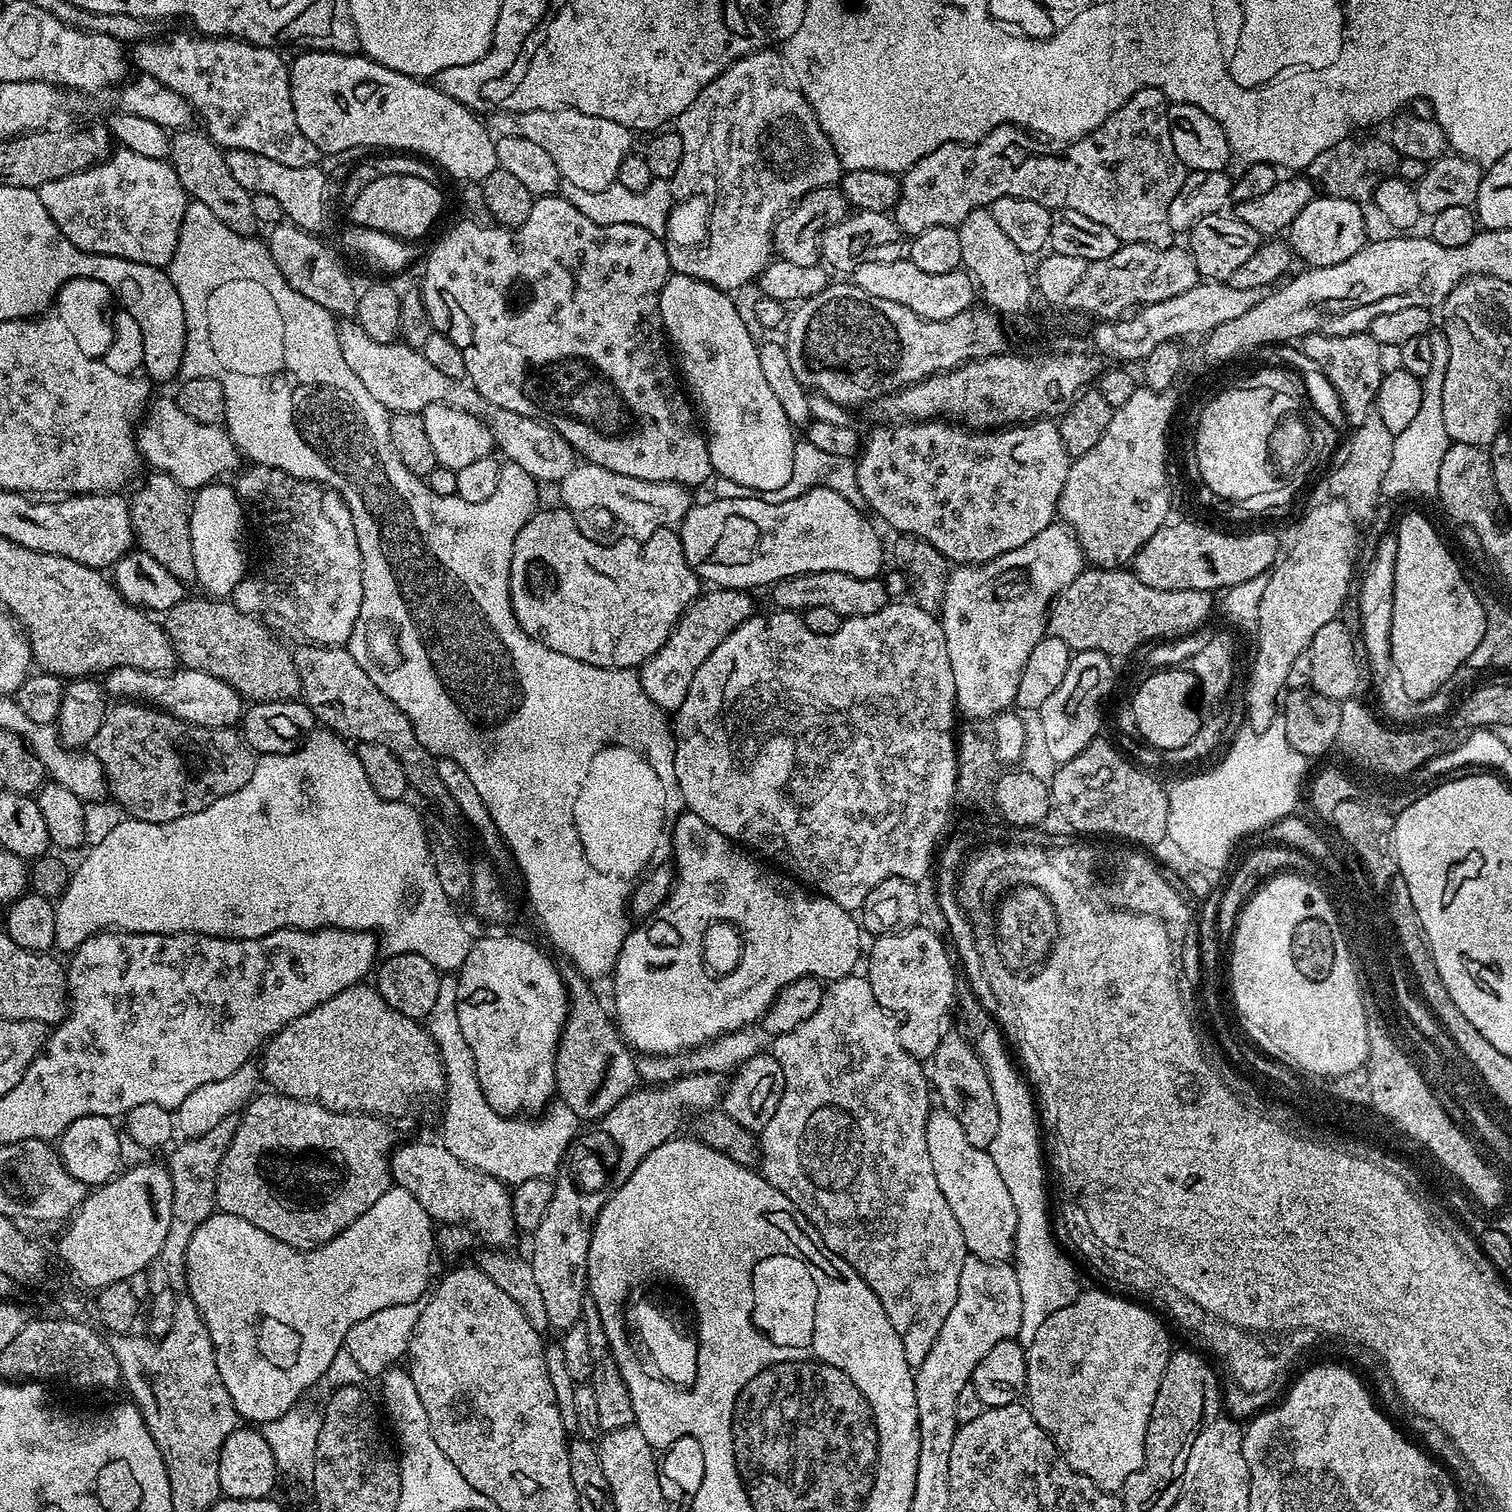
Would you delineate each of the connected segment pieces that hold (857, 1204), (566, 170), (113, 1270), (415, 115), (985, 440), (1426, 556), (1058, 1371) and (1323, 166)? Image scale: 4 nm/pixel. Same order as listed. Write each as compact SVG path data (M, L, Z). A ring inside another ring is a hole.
M853 974L844 976L841 980L833 980L825 987L824 997L822 998L822 1006L818 1006L818 1010L814 1010L814 1014L810 1014L810 1018L806 1018L806 1022L802 1022L800 1026L794 1026L794 1030L790 1030L786 1034L775 1037L771 1043L770 1055L778 1061L782 1066L782 1074L784 1075L784 1089L782 1090L782 1098L778 1102L778 1110L774 1110L774 1118L770 1118L770 1122L766 1122L766 1126L758 1133L760 1141L760 1162L758 1171L761 1176L766 1178L766 1182L770 1182L770 1186L774 1186L774 1190L782 1190L782 1194L786 1194L786 1198L790 1198L790 1202L794 1202L794 1206L798 1206L798 1210L802 1210L802 1214L808 1222L814 1226L814 1230L820 1232L822 1242L826 1246L830 1246L830 1250L834 1250L834 1254L838 1254L846 1262L850 1262L850 1266L854 1266L854 1270L858 1270L858 1274L867 1284L874 1290L874 1294L878 1298L878 1302L882 1302L882 1310L886 1310L886 1318L890 1318L890 1326L894 1326L894 1334L898 1334L898 1338L902 1338L902 1350L906 1350L906 1362L913 1370L920 1368L922 1362L926 1358L926 1354L930 1354L930 1346L934 1346L934 1338L938 1338L938 1330L942 1330L942 1322L946 1322L946 1318L950 1315L950 1309L954 1307L954 1301L958 1299L958 1277L962 1274L962 1262L970 1259L970 1253L966 1242L962 1238L962 1230L958 1226L954 1213L950 1211L950 1206L946 1203L946 1198L942 1195L942 1189L938 1187L938 1178L934 1174L934 1162L930 1162L930 1150L926 1146L926 1122L928 1121L928 1113L930 1105L928 1105L928 1092L930 1096L930 1080L926 1075L926 1068L921 1061L915 1056L911 1056L902 1046L902 1042L898 1038L898 1024L891 1012L878 1002L878 998L874 998L874 990L870 990L870 982L867 975Z
M543 108L529 112L496 110L489 116L492 117L487 117L487 127L496 136L517 136L542 146L546 154L554 158L554 166L558 166L561 177L583 190L606 190L615 184L622 158L633 151L634 133L631 128L618 126L618 122L610 122L610 118L582 114L573 108Z
M163 1163L125 1167L108 1183L93 1187L63 1225L60 1260L69 1264L77 1278L93 1290L131 1281L143 1268L159 1261L173 1206L174 1186Z
M304 50L299 53L296 61L291 61L288 69L290 97L293 98L294 115L297 118L298 127L318 148L322 154L328 152L348 152L351 148L401 148L404 152L421 152L428 160L433 160L440 168L445 168L456 182L482 182L498 166L496 163L496 142L493 133L486 127L483 119L479 120L477 113L464 104L459 104L454 98L442 94L435 83L425 82L423 79L398 74L398 70L390 70L378 62L368 59L363 54L350 52L321 52L319 50Z
M1052 418L1029 420L1022 424L1009 426L999 430L973 430L955 422L946 420L922 420L919 422L884 422L881 428L873 430L863 441L860 455L855 461L858 490L863 503L868 503L890 527L893 533L906 536L917 536L919 540L930 542L938 554L942 554L953 565L985 564L995 556L1006 554L1010 550L1018 550L1030 542L1030 538L1042 534L1046 526L1050 526L1058 516L1062 486L1066 486L1066 474L1070 457L1062 442L1059 423Z
M1408 512L1394 529L1398 542L1398 558L1394 558L1394 618L1390 626L1392 659L1400 663L1400 677L1406 681L1412 696L1421 700L1432 688L1445 686L1453 679L1452 668L1460 668L1460 660L1477 648L1480 632L1485 632L1486 614L1480 592L1472 589L1458 561L1444 545L1440 532L1420 512Z
M1092 1290L1083 1291L1077 1296L1074 1303L1063 1307L1062 1310L1055 1311L1050 1318L1042 1322L1038 1332L1034 1336L1034 1342L1027 1347L1027 1382L1026 1404L1032 1409L1032 1416L1051 1434L1056 1442L1056 1449L1064 1456L1064 1461L1070 1465L1074 1471L1081 1472L1094 1486L1098 1486L1103 1492L1119 1493L1124 1487L1126 1478L1134 1474L1144 1461L1144 1447L1146 1446L1146 1426L1150 1418L1150 1410L1154 1410L1154 1398L1158 1394L1158 1386L1162 1382L1162 1374L1168 1365L1168 1359L1172 1357L1174 1344L1168 1341L1168 1332L1164 1329L1164 1324L1148 1308L1143 1308L1140 1304L1135 1304L1132 1300L1123 1300L1125 1298L1120 1294L1113 1294L1108 1290L1098 1292Z
M1349 138L1328 147L1314 158L1314 162L1306 172L1325 195L1366 204L1371 201L1382 181L1396 175L1401 155L1387 139L1356 139Z

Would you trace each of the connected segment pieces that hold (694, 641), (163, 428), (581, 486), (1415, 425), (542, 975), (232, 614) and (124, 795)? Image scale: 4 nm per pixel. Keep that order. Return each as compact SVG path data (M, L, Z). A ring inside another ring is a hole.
M717 587L708 591L693 600L691 606L681 614L680 621L672 627L672 633L664 645L638 669L642 690L646 690L659 708L675 710L682 706L682 698L686 698L686 690L690 690L690 682L694 682L698 666L702 666L702 662L714 654L716 647L754 614L752 600L748 597L751 595L747 591Z
M172 398L151 401L136 430L136 448L149 469L165 472L178 486L189 490L199 490L217 478L227 477L227 472L235 473L242 464L240 449L229 432L220 424L203 424L190 414L182 414Z
M587 462L577 463L576 467L570 470L570 474L566 474L566 478L558 481L559 488L559 503L568 509L576 525L594 541L603 537L600 535L608 524L604 512L624 531L621 533L625 537L643 542L658 530L679 525L694 503L693 493L683 484L646 482L642 478L614 474L614 470L606 470L606 466Z
M1440 328L1431 329L1428 337L1433 351L1433 362L1429 373L1421 379L1422 401L1417 417L1395 435L1393 457L1390 458L1389 469L1380 483L1381 495L1387 499L1412 494L1431 499L1437 497L1439 467L1442 466L1446 450L1452 443L1446 434L1442 413L1442 385L1445 382L1446 366L1449 365L1449 340Z
M484 936L473 943L472 949L466 955L457 975L457 1010L459 1025L462 1026L463 1037L470 1044L477 1066L478 1082L486 1100L494 1110L503 1116L519 1117L521 1114L540 1114L553 1103L556 1096L556 1047L560 1041L560 1031L568 1017L568 990L564 986L561 969L552 965L552 960L540 948L535 948L528 940L520 936Z
M182 599L163 617L162 627L174 646L177 661L185 668L202 670L202 674L214 674L214 678L222 678L226 686L234 686L240 697L254 704L297 699L301 695L300 667L296 665L289 645L279 644L275 634L264 625L267 623L263 619L257 618L253 613L238 610L227 599L203 599Z
M120 702L117 704L120 704L117 708L116 705L109 707L106 718L102 722L102 730L98 730L98 734L94 734L90 752L102 764L102 770L108 779L111 799L116 799L128 811L125 813L131 819L154 822L155 824L174 822L174 818L186 818L186 814L198 814L198 810L206 810L206 806L218 802L218 798L226 798L226 794L234 794L234 790L242 790L242 786L246 786L246 782L250 782L250 774L254 774L254 766L258 756L245 744L243 735L239 731L232 728L203 728L197 724L186 724L182 720L177 720L175 716L168 712L162 712L159 708L153 708L143 702Z

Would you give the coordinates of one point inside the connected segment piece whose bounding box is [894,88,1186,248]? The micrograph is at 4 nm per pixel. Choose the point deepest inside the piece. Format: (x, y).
(1125, 174)

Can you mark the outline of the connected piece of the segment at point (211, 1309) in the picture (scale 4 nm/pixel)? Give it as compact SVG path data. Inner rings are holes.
M393 1186L388 1189L386 1194L382 1194L382 1198L378 1198L378 1202L374 1202L374 1206L370 1206L370 1210L366 1210L366 1214L362 1214L357 1220L350 1222L350 1226L342 1229L330 1242L307 1250L290 1249L288 1251L288 1284L284 1284L286 1242L280 1242L280 1288L276 1288L276 1276L272 1276L272 1260L268 1260L268 1248L264 1248L264 1244L252 1244L252 1240L240 1240L240 1236L244 1236L244 1232L248 1232L248 1236L265 1236L266 1234L266 1230L258 1230L258 1226L246 1222L246 1218L238 1218L234 1214L226 1214L219 1210L213 1212L210 1218L206 1218L206 1222L202 1222L202 1226L198 1226L198 1230L194 1230L194 1238L190 1238L190 1246L186 1250L184 1272L189 1276L187 1292L192 1295L194 1305L201 1312L206 1328L210 1332L220 1332L220 1328L236 1328L236 1324L260 1324L260 1320L276 1320L276 1352L216 1352L218 1374L222 1376L223 1382L226 1382L226 1390L230 1390L230 1398L236 1407L237 1417L244 1419L245 1416L248 1419L245 1421L261 1426L272 1419L280 1418L287 1411L299 1405L302 1400L300 1395L307 1388L314 1387L316 1383L319 1385L323 1381L330 1362L333 1361L337 1352L344 1348L346 1332L356 1322L361 1322L370 1314L374 1314L378 1310L385 1310L386 1307L402 1306L404 1303L414 1302L429 1291L428 1279L432 1276L432 1252L434 1256L434 1221L431 1216L426 1214L422 1202L418 1202L418 1198L414 1198L414 1194L410 1194L410 1190Z

